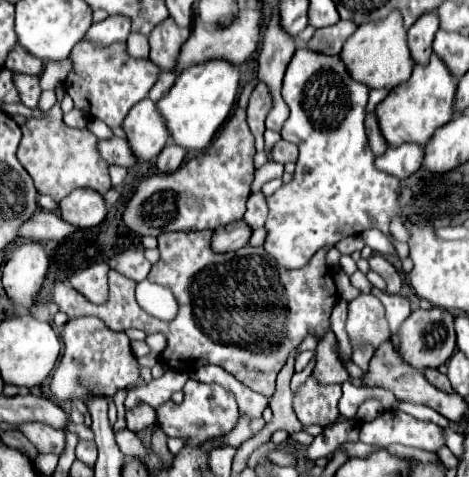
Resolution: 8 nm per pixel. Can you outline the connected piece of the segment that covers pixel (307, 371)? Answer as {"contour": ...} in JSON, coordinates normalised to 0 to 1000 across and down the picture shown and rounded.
{"contour":[[[670,738],[665,753],[655,763],[655,767],[642,780],[627,782],[623,788],[618,813],[625,824],[629,824],[635,813],[655,797],[655,792],[663,788],[674,761],[672,744],[674,740]]]}

